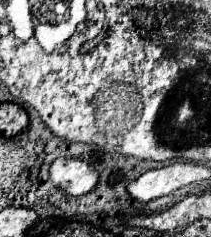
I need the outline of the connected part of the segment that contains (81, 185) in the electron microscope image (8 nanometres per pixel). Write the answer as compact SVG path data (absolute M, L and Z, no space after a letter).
M74 158L54 160L48 174L50 182L70 196L88 194L98 182L98 172L92 170L86 162Z

